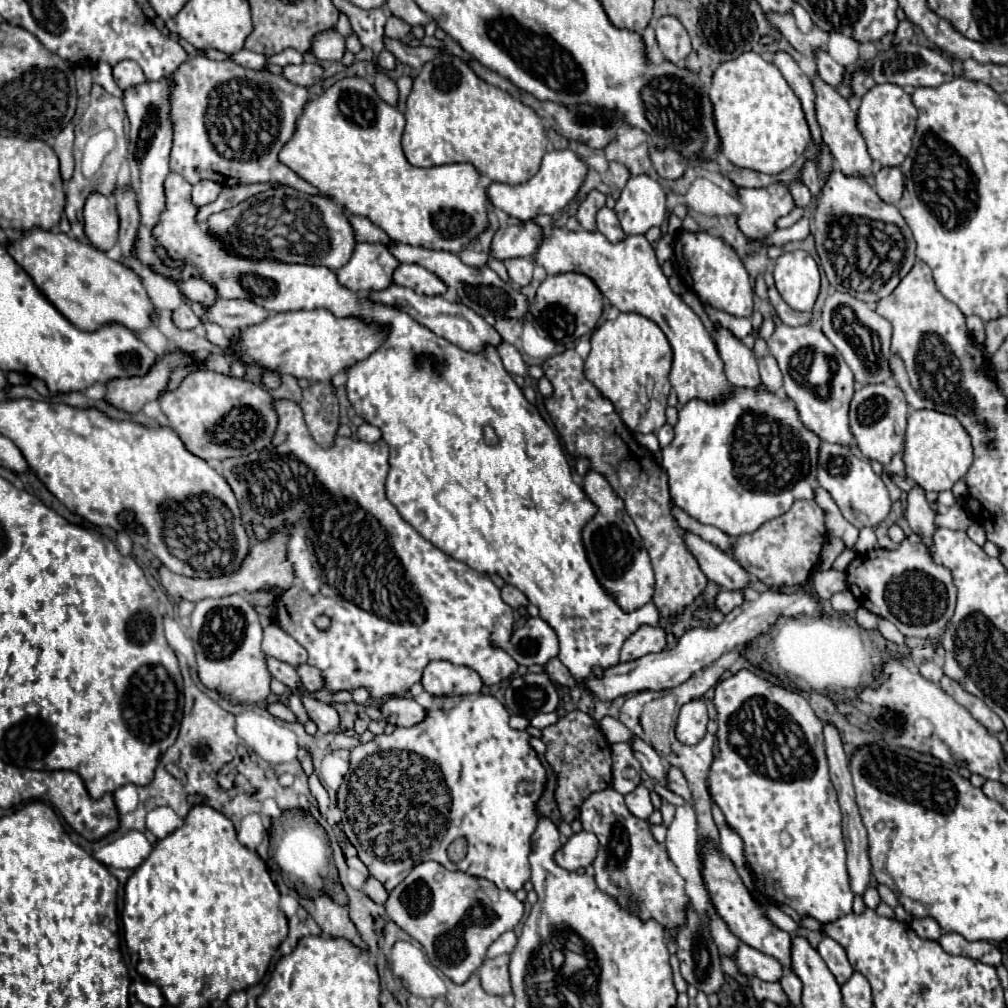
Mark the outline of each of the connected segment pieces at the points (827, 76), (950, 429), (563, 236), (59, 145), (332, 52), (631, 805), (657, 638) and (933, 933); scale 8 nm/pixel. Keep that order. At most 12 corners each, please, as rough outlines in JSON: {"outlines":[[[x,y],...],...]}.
{"outlines":[[[817,52],[819,76],[837,88],[845,68],[827,52]],[[955,416],[907,418],[907,478],[927,492],[951,490],[973,462]],[[543,230],[533,262],[581,272],[673,348],[681,404],[731,386],[711,334],[645,236]],[[73,130],[55,138],[63,182],[73,176]],[[335,30],[315,34],[317,60],[341,60],[345,38]],[[639,784],[625,804],[641,820],[653,812],[649,790]],[[639,626],[621,648],[621,662],[665,648],[661,626]],[[913,918],[919,938],[939,940],[943,930],[933,918]]]}

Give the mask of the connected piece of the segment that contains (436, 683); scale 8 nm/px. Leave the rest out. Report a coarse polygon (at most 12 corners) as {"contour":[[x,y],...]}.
{"contour":[[429,662],[421,684],[433,696],[469,696],[483,688],[475,670]]}

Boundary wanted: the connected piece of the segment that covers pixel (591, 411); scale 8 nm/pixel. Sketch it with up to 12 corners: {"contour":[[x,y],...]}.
{"contour":[[567,350],[541,364],[567,452],[611,482],[685,610],[709,580],[671,514],[665,470]]}

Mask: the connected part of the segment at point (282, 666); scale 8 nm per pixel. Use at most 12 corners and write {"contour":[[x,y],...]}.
{"contour":[[267,658],[273,678],[295,690],[301,686],[293,666]]}

